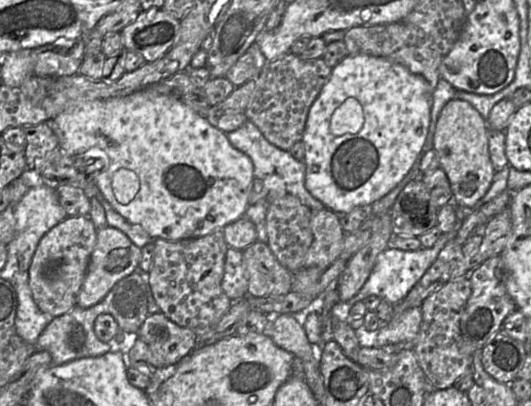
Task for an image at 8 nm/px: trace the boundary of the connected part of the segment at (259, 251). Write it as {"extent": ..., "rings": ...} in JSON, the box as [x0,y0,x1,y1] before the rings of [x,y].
{"extent":[242,241,293,297],"rings":[[[255,241],[242,250],[248,291],[252,297],[287,294],[293,273],[277,260],[266,242]]]}

